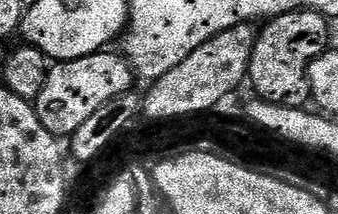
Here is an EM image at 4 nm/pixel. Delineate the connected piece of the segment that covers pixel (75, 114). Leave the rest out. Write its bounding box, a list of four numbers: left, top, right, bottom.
[34,51,134,139]

